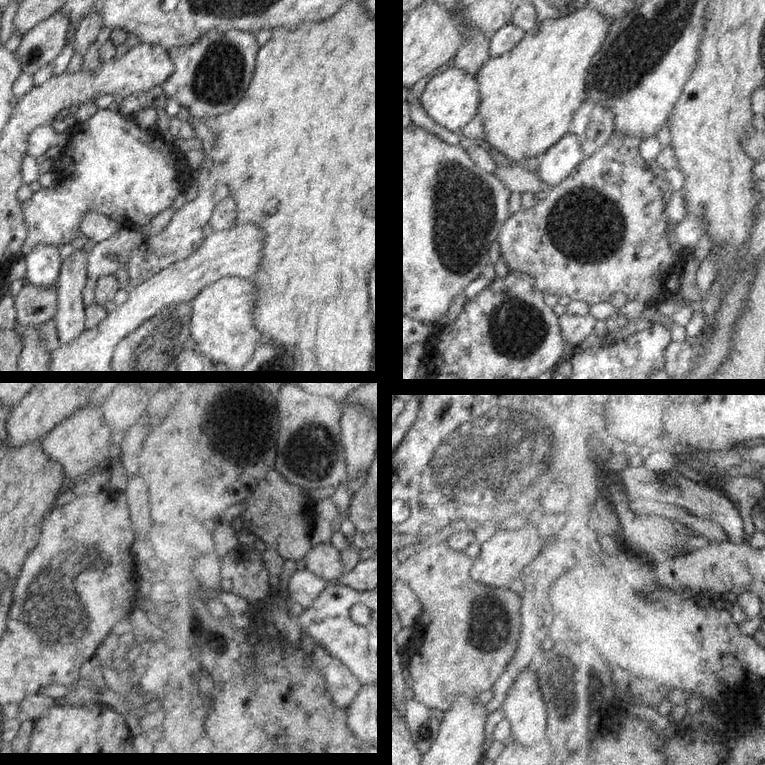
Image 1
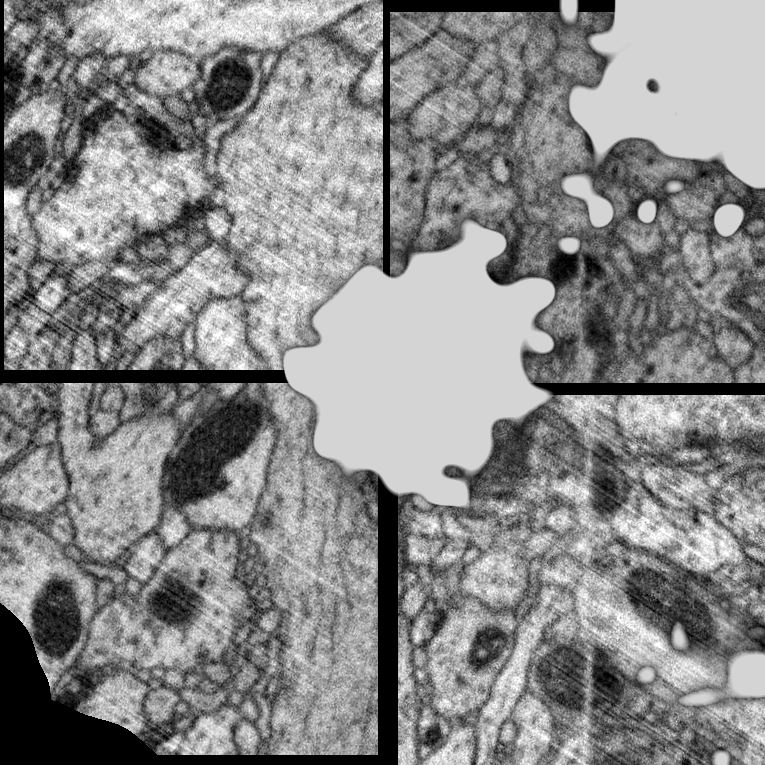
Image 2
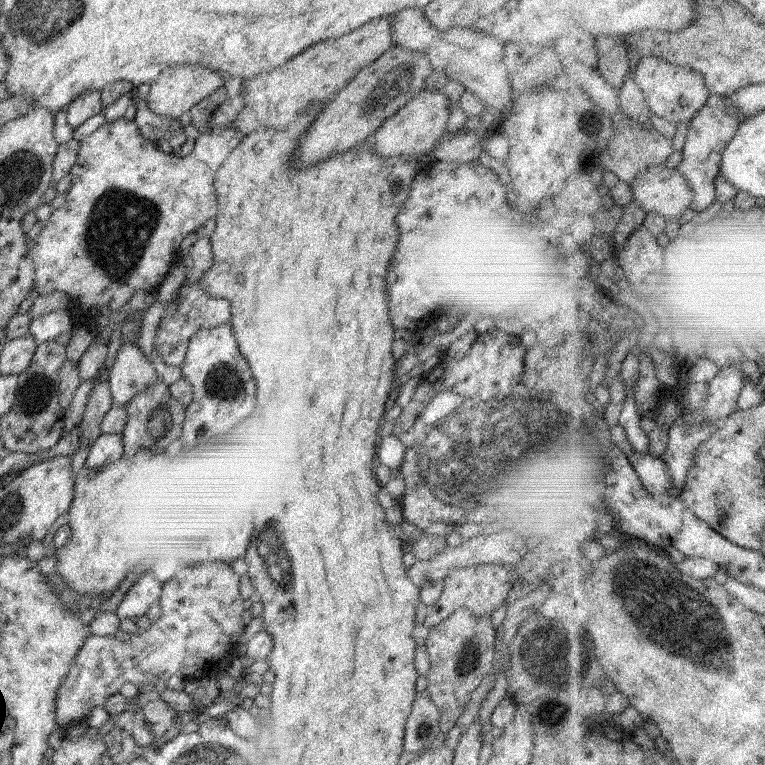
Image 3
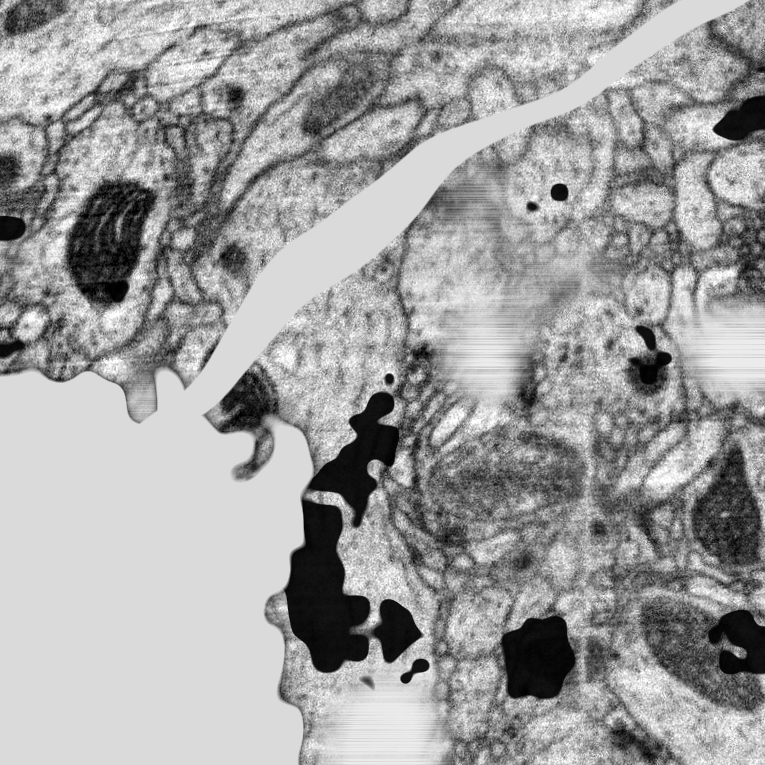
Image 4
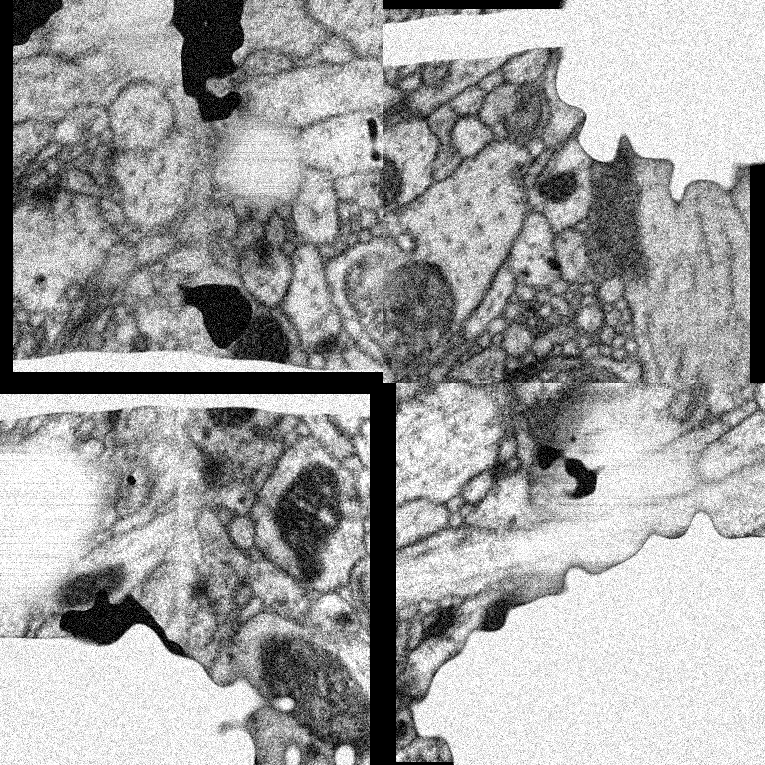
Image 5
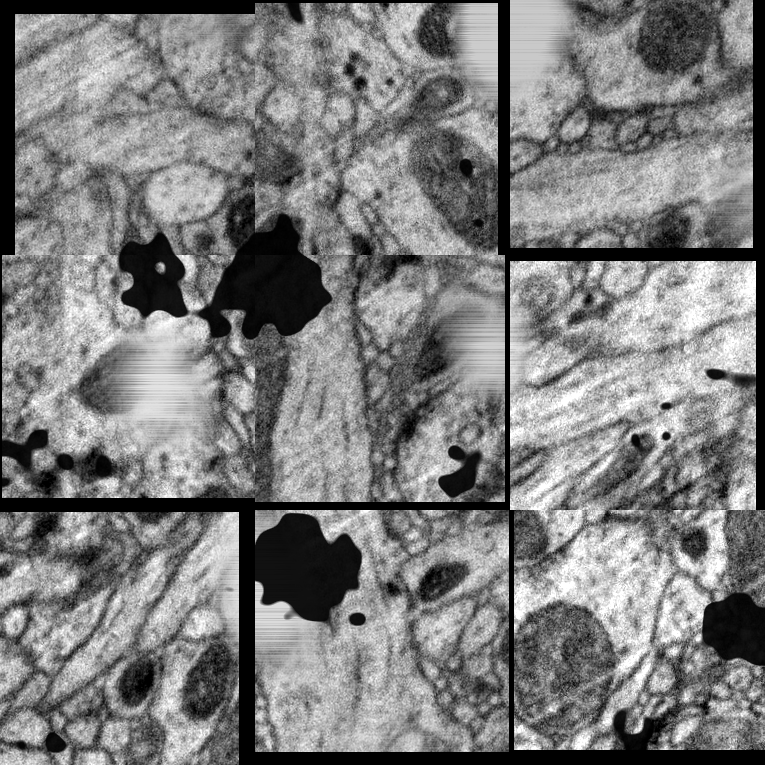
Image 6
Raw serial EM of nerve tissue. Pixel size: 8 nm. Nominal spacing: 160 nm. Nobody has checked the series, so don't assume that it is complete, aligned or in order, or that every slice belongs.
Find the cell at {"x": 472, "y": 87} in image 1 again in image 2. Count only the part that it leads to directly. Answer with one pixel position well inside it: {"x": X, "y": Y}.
{"x": 37, "y": 483}

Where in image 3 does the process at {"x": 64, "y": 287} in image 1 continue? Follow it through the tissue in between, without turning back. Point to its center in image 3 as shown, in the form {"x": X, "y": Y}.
{"x": 115, "y": 516}

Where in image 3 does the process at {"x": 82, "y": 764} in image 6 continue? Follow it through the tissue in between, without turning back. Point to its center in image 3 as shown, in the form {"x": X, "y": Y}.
{"x": 109, "y": 449}

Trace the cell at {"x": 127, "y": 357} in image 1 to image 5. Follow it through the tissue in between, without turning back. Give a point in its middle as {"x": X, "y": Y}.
{"x": 517, "y": 113}

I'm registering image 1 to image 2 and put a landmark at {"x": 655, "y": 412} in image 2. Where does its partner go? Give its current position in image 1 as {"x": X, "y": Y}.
{"x": 649, "y": 412}

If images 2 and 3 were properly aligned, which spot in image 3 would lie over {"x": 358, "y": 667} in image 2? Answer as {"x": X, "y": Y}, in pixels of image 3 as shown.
{"x": 363, "y": 678}

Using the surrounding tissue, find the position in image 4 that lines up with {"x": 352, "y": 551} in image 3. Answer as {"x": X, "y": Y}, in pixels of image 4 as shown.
{"x": 361, "y": 563}

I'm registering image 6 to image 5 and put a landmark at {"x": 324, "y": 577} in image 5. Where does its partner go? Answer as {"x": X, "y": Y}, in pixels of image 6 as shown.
{"x": 451, "y": 44}

